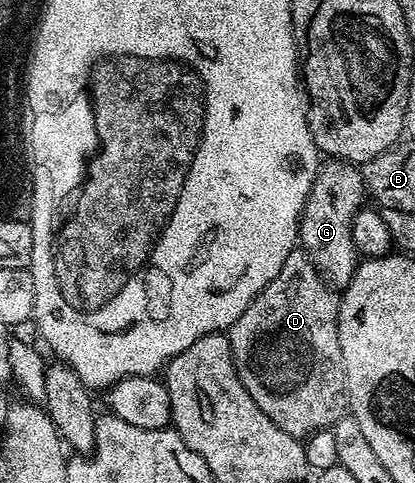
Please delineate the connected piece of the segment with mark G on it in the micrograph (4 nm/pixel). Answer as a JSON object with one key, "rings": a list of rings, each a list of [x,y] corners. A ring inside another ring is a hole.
{"rings":[[[343,161],[331,163],[318,172],[316,181],[311,186],[309,197],[299,216],[298,246],[307,252],[319,274],[336,289],[348,287],[361,256],[356,250],[351,236],[351,226],[355,215],[364,206],[365,188],[363,176],[354,166]]]}

